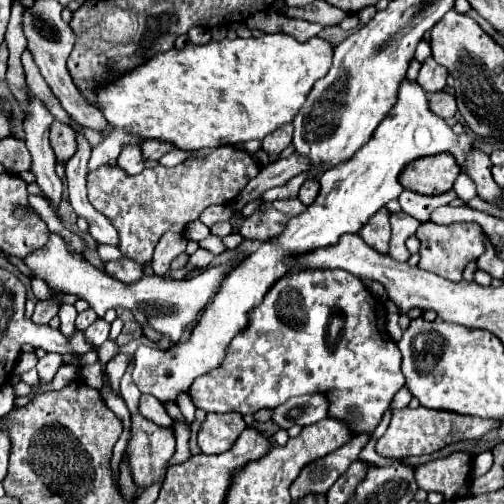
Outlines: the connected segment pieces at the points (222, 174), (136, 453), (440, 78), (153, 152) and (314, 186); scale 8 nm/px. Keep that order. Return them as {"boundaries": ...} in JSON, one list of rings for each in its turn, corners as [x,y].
{"boundaries":[[[[235,147],[213,149],[205,157],[189,157],[177,167],[157,165],[139,175],[127,175],[117,165],[103,165],[87,175],[89,203],[119,231],[119,249],[133,261],[149,263],[165,231],[185,231],[185,225],[215,203],[231,205],[239,191],[261,171],[247,151]]],[[[131,359],[131,363],[125,372],[125,375],[121,377],[121,397],[125,399],[129,411],[131,411],[131,421],[133,421],[133,427],[131,427],[131,441],[127,445],[127,455],[129,455],[129,463],[131,463],[131,473],[133,473],[133,481],[139,489],[147,489],[151,483],[155,481],[161,481],[163,479],[163,473],[165,473],[165,463],[173,457],[175,453],[175,435],[173,431],[165,429],[165,427],[157,427],[155,423],[143,419],[135,407],[135,403],[139,401],[139,389],[135,387],[133,379],[131,379],[131,372],[133,370],[134,360]]],[[[427,59],[419,71],[419,79],[417,83],[425,89],[425,91],[443,91],[447,85],[447,69],[437,65],[435,59]]],[[[153,139],[143,143],[141,145],[141,155],[143,155],[143,161],[151,159],[151,161],[159,161],[167,151],[171,151],[173,147],[167,147],[167,143],[155,143]]],[[[309,179],[303,183],[303,187],[299,189],[299,201],[303,205],[311,205],[315,201],[315,195],[319,195],[319,183],[315,179]]]]}

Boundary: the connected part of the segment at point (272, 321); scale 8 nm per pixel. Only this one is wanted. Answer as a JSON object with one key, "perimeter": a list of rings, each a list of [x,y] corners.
{"perimeter":[[[317,269],[317,271],[295,271],[295,273],[289,273],[283,279],[279,279],[269,289],[269,293],[265,295],[263,303],[251,311],[249,327],[245,327],[231,341],[231,349],[227,351],[227,359],[223,361],[223,365],[219,369],[211,371],[211,375],[203,375],[203,377],[195,379],[195,387],[191,387],[191,399],[193,399],[197,409],[203,409],[207,413],[229,413],[229,411],[235,411],[235,413],[241,413],[241,415],[249,415],[249,413],[255,413],[259,409],[273,409],[279,403],[285,403],[287,399],[297,397],[297,395],[323,393],[329,399],[329,411],[327,411],[329,417],[345,423],[353,435],[361,435],[361,433],[369,433],[371,435],[375,431],[375,427],[379,425],[383,413],[389,409],[391,399],[395,397],[395,393],[405,385],[405,379],[403,379],[403,373],[401,373],[401,367],[399,367],[399,363],[401,363],[399,347],[397,347],[397,343],[391,341],[391,337],[385,337],[379,331],[379,325],[375,323],[375,319],[377,317],[375,317],[375,307],[371,305],[371,295],[369,295],[365,285],[355,275],[339,271],[339,269],[337,271],[333,271],[333,269]]]}

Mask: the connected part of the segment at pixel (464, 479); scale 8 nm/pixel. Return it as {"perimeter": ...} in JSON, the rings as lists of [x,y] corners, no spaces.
{"perimeter":[[[455,451],[443,459],[417,467],[417,485],[425,491],[441,493],[445,501],[471,495],[471,457]]]}

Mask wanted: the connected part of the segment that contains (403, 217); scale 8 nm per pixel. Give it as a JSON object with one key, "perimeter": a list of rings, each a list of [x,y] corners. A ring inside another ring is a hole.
{"perimeter":[[[403,211],[391,213],[391,229],[393,231],[391,231],[391,251],[389,251],[389,255],[395,261],[405,263],[411,257],[411,253],[405,247],[405,241],[411,235],[415,235],[417,227],[419,227],[419,221],[415,217],[411,217],[411,215],[403,213]]]}

